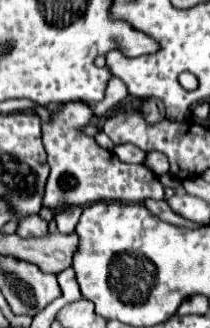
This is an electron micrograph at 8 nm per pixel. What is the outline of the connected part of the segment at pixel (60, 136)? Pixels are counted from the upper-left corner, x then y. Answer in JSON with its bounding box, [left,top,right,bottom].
[42,102,164,210]

